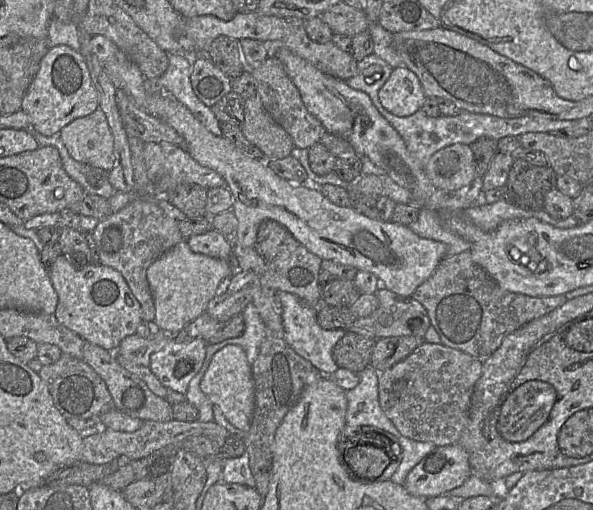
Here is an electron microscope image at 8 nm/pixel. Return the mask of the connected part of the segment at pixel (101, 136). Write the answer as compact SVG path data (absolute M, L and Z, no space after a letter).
M100 108L67 124L61 129L60 135L73 159L105 171L112 168L113 136Z

